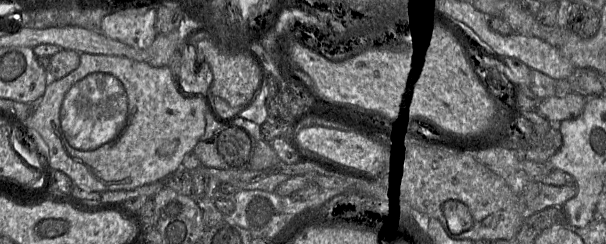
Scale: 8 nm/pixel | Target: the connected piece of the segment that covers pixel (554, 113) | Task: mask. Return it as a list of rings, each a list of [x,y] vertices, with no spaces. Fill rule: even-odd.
[[[569,93],[564,97],[548,97],[541,100],[536,111],[552,124],[577,118],[587,100],[582,95]]]

